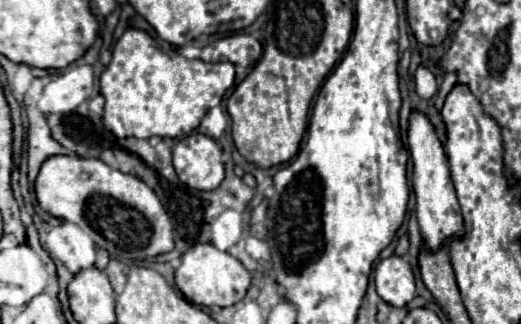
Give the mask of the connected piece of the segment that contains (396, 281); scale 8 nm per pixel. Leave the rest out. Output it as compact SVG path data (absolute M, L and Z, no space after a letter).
M398 255L378 261L374 267L374 285L378 295L394 307L406 307L416 295L410 263Z

